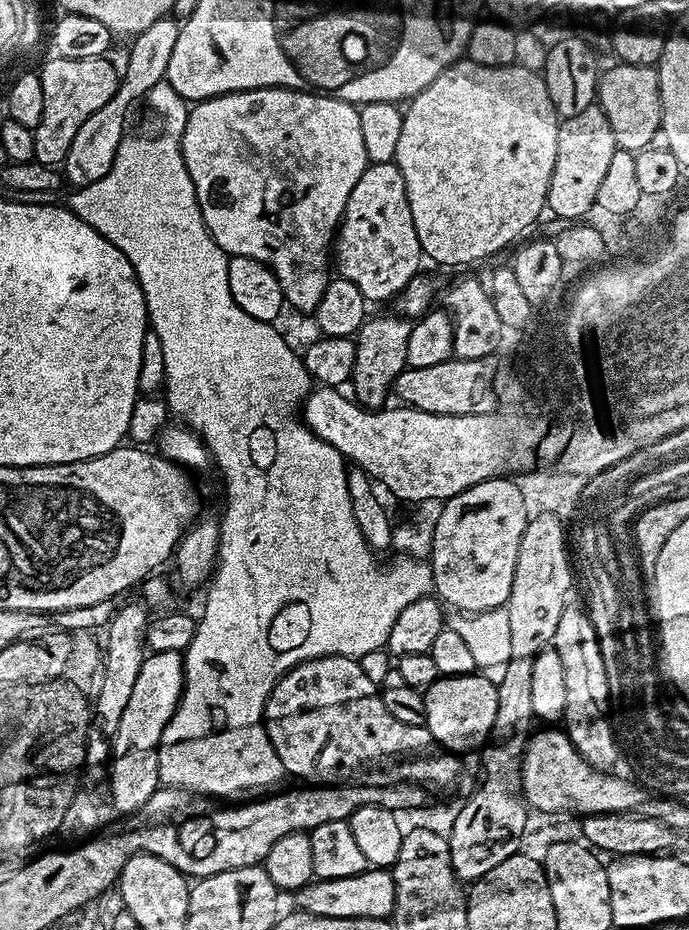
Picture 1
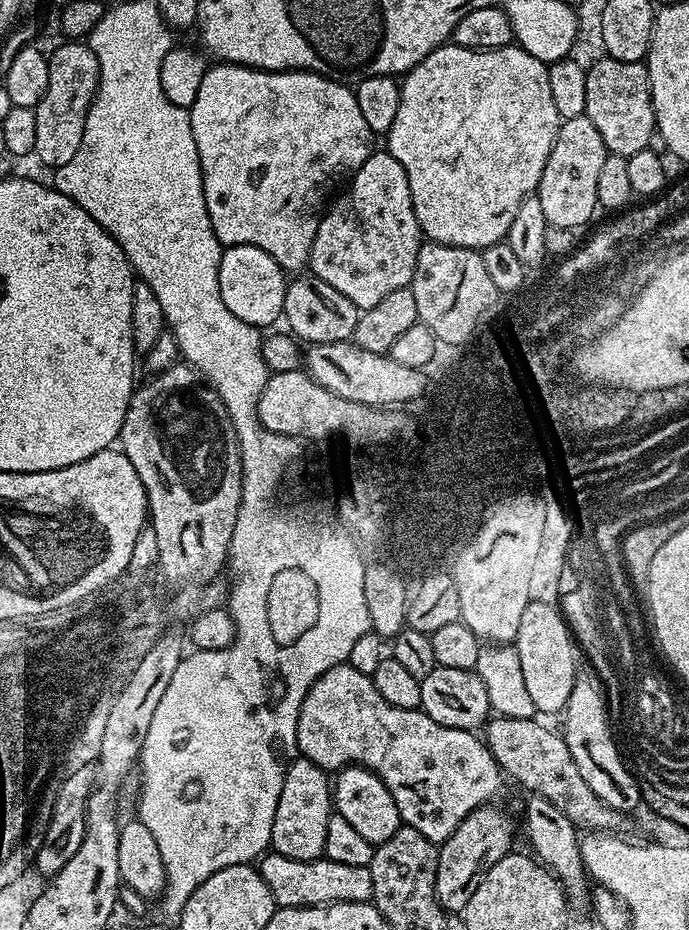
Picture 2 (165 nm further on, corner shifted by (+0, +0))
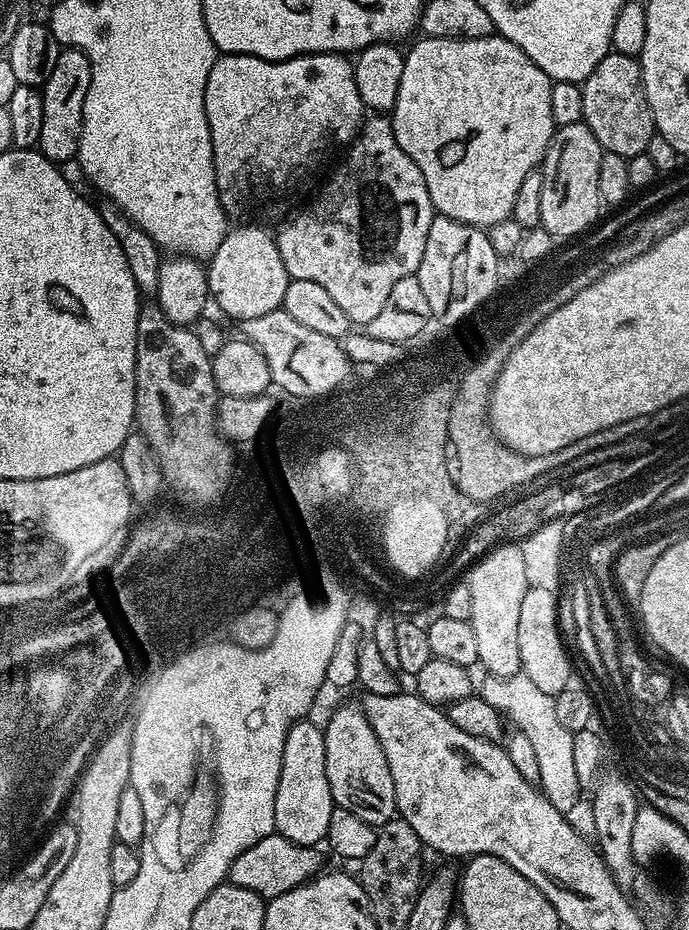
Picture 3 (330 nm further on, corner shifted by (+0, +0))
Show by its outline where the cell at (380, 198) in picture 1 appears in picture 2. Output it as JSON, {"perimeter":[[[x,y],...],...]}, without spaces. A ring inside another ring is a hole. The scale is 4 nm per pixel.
{"perimeter":[[[376,150],[357,172],[350,177],[348,189],[331,201],[330,207],[320,217],[318,234],[310,250],[308,268],[311,275],[322,278],[334,290],[346,294],[350,302],[361,310],[378,306],[386,294],[411,285],[412,275],[418,262],[418,250],[422,243],[422,233],[418,218],[414,214],[414,202],[410,198],[410,182],[406,170],[386,150]]]}

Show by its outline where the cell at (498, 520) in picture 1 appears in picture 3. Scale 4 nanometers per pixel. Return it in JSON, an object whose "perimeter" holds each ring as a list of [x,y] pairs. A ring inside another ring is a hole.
{"perimeter":[[[512,542],[493,548],[468,569],[466,582],[470,586],[470,610],[472,611],[468,620],[474,626],[474,635],[478,641],[479,667],[485,668],[483,671],[489,676],[521,675],[518,618],[522,615],[522,598],[526,598],[526,590],[529,588],[522,548]]]}

